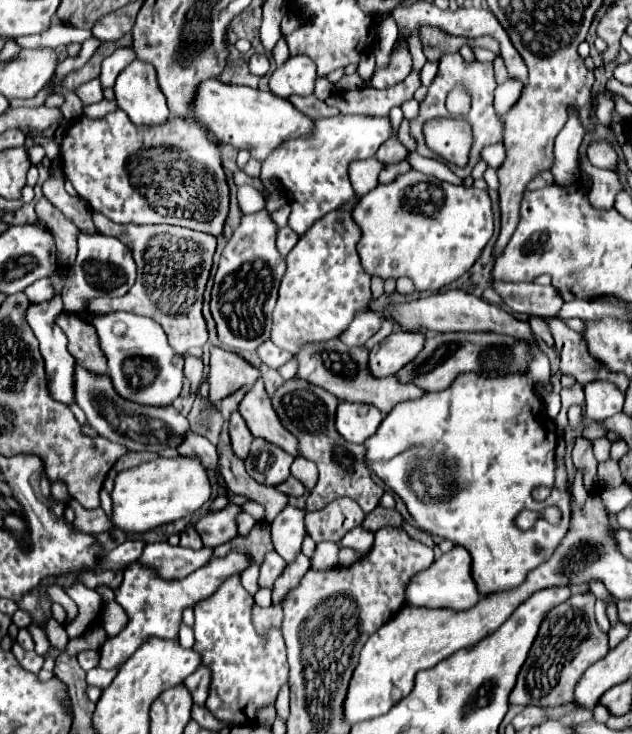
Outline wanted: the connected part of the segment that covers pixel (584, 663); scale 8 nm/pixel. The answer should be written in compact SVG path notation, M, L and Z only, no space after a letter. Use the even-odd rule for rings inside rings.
M574 594L568 602L556 606L540 626L534 646L510 692L510 702L520 706L560 706L574 704L574 688L588 666L608 652L608 634L600 632L594 618L594 594Z

